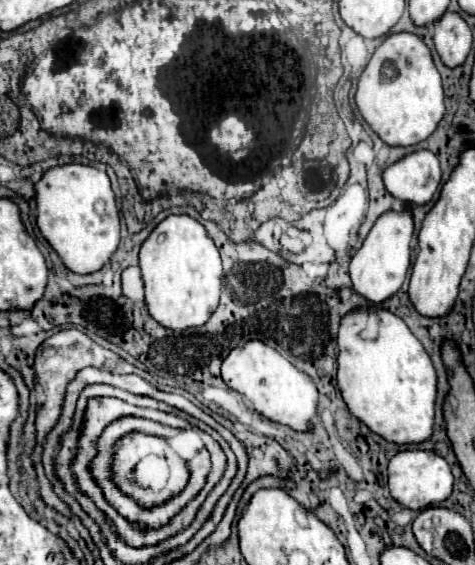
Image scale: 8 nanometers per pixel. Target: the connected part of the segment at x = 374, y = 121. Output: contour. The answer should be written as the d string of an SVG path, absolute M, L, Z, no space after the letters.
M391 34L365 66L355 92L355 104L371 130L393 146L413 146L427 140L445 114L443 84L429 48L415 34Z

